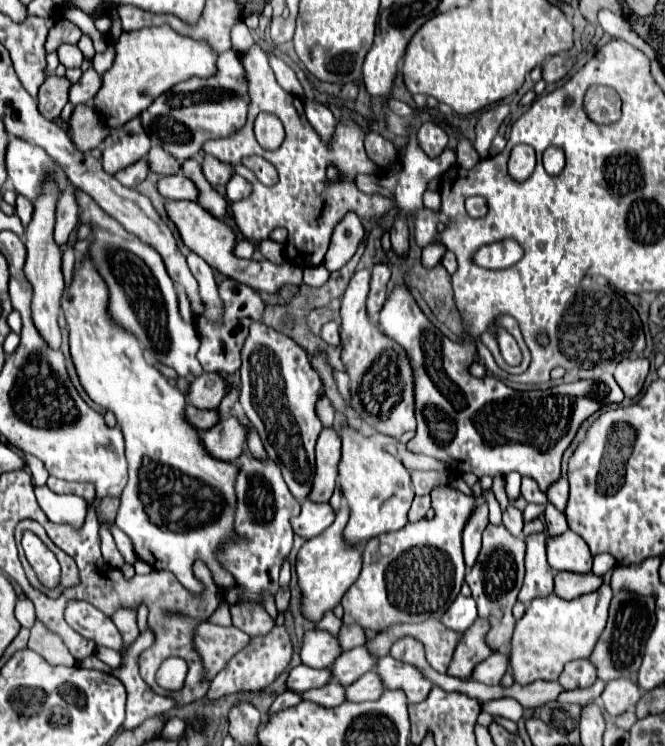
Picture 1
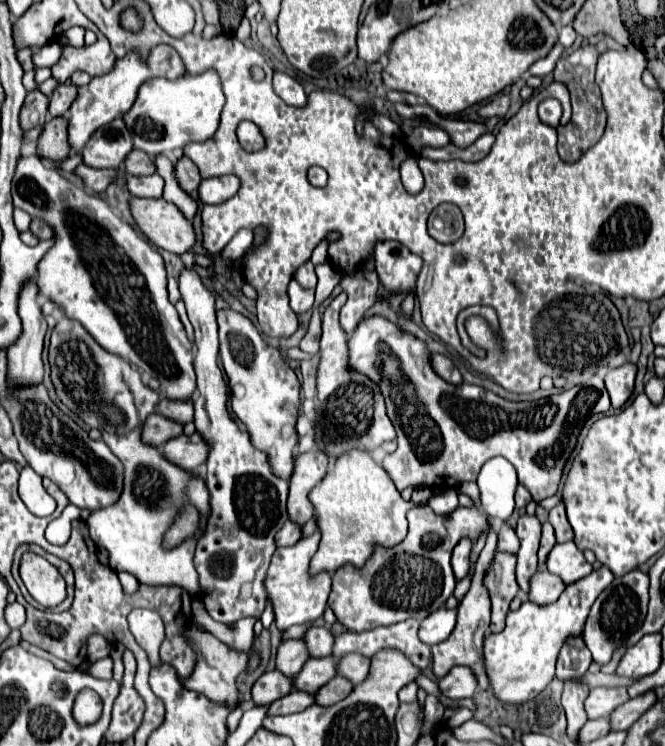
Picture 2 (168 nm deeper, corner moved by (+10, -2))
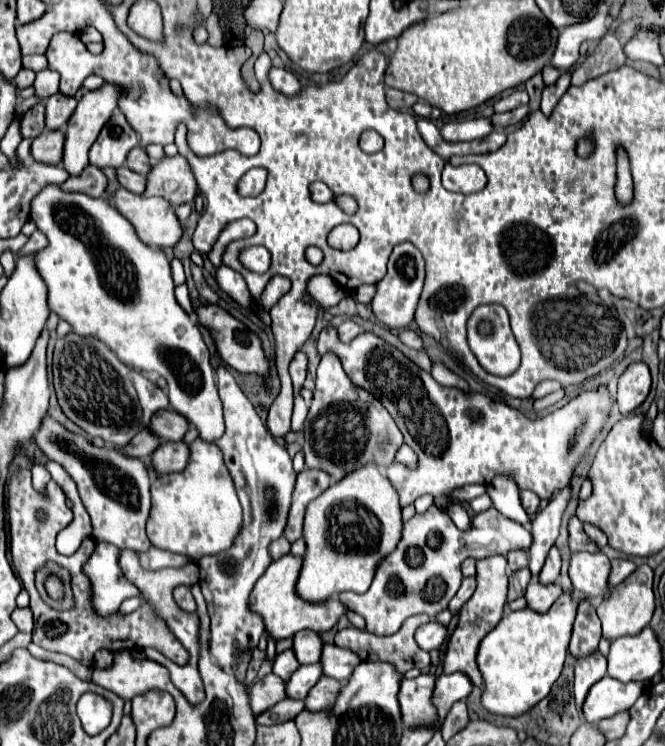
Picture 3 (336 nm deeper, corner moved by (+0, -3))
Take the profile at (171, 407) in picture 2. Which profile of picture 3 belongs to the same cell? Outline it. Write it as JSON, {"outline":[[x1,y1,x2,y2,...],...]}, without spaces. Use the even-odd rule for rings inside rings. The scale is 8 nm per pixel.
{"outline":[[160,409,150,419,148,429,160,441,182,441,182,437,188,431,188,421,184,417,180,417,174,409]]}

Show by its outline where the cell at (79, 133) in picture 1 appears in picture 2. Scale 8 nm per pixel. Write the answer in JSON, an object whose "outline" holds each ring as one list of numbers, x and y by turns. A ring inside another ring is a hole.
{"outline":[[52,118,44,124,44,132,38,138,38,156,62,162,70,156,70,142,68,142,68,120,66,118]]}

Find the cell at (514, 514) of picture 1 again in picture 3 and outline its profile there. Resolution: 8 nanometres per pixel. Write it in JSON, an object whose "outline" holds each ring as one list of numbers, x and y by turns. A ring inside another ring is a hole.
{"outline":[[524,551,508,553,508,573,514,573,522,567,528,567,528,553,524,553]]}

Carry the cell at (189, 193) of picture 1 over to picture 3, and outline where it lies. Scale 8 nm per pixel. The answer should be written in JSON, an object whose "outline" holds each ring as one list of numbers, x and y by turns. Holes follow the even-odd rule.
{"outline":[[128,167,116,169,116,179,124,189,128,189,128,191,132,191,136,195,140,195,144,191,144,187,146,187,146,177,142,177,138,173,132,173]]}

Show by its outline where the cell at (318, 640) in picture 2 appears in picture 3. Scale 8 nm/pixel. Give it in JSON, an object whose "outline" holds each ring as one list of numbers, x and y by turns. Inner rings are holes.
{"outline":[[300,631,292,637,292,651,296,653,296,659,300,661,300,665,310,665,310,663,318,663,320,661,320,653,322,653,322,639,316,633,310,631]]}

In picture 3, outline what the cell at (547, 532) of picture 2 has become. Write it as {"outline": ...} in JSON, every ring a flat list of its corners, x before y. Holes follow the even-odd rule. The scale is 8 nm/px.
{"outline":[[552,547,548,557,546,557,546,563,544,563,544,567,542,567,540,575,538,575,538,581,542,585,550,585,550,583,556,581,558,575,560,575,560,553,558,553,556,547]]}

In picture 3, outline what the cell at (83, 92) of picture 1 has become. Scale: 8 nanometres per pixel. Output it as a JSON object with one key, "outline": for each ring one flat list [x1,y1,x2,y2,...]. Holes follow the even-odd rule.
{"outline":[[62,93,48,97,46,99,46,129,62,131,74,109,76,109,74,97,66,97]]}

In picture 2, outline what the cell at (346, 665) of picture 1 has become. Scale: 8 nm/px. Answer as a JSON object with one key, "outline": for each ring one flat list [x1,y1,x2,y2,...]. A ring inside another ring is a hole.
{"outline":[[326,656,326,658,310,658,302,672,294,678,296,688,306,690,306,692,318,692,318,688,322,688,322,684,328,684,336,674,336,664,338,660,334,656]]}

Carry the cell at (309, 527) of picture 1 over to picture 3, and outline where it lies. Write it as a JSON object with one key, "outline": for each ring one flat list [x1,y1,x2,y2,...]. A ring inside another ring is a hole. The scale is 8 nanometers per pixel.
{"outline":[[280,537,280,539,276,539,276,541,268,547,268,551,272,553,272,559,276,561,276,559,284,557,284,555,290,551,290,543,288,543,284,537]]}

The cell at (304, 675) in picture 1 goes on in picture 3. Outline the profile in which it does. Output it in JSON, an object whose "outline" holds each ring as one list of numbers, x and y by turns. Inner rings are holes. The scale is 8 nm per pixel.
{"outline":[[274,673,266,675,264,679,260,679,258,683,254,683,248,691,248,699,250,699,250,709,254,711,254,715,260,715,262,711,270,709,270,705,276,705,280,699,284,699,284,687,286,683,276,677]]}

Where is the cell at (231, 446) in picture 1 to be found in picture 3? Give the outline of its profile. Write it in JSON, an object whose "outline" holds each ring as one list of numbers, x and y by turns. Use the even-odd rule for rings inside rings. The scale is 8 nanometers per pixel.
{"outline":[[164,441,158,445,158,449,152,453,150,457,150,465,154,467,154,471,158,475,164,475,164,473,174,473,174,471,180,471,186,467,186,461,188,461,188,445,178,441,178,443,172,443,172,441]]}

